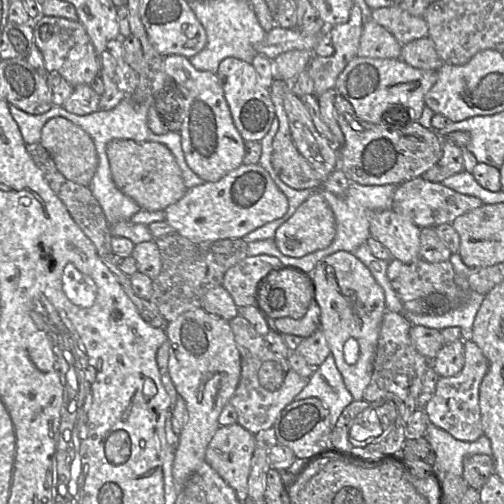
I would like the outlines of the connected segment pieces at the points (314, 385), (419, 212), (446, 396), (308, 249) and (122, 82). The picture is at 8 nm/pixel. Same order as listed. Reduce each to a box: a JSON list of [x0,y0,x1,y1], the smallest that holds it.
[[295,354,354,428],[392,177,484,228],[423,335,488,442],[273,193,336,258],[99,39,139,95]]

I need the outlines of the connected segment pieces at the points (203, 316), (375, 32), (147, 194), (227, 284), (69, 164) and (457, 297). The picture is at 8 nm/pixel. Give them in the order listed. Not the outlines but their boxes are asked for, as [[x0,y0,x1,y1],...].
[[166,307,241,492],[358,19,402,59],[106,139,188,211],[222,255,281,307],[40,117,98,185],[387,259,469,316]]

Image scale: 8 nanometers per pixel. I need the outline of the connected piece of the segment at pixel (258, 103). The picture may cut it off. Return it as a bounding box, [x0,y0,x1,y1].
[216,57,276,142]

